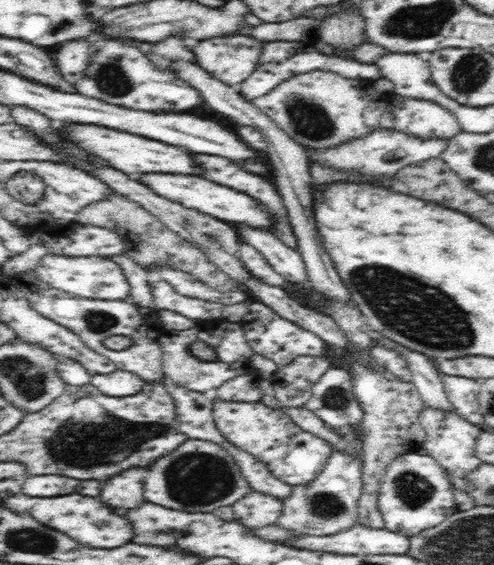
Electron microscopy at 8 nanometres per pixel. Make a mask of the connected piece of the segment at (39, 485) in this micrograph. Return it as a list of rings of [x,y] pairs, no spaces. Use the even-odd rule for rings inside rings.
[[[38,475],[28,477],[24,483],[22,493],[32,497],[56,497],[58,495],[70,495],[78,487],[77,479],[60,475]]]

